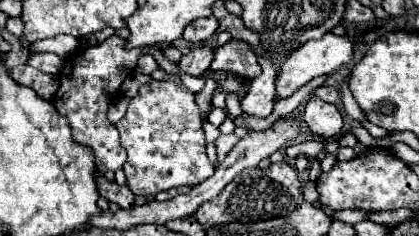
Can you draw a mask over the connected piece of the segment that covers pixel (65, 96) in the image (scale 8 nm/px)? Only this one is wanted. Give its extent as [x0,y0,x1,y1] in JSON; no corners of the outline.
[54,35,142,173]

